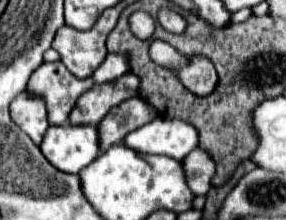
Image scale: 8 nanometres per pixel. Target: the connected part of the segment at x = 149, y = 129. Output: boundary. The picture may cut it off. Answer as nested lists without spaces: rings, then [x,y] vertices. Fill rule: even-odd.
[[[156,117],[126,135],[124,143],[140,153],[168,155],[182,161],[192,149],[198,147],[198,131],[182,119]]]

